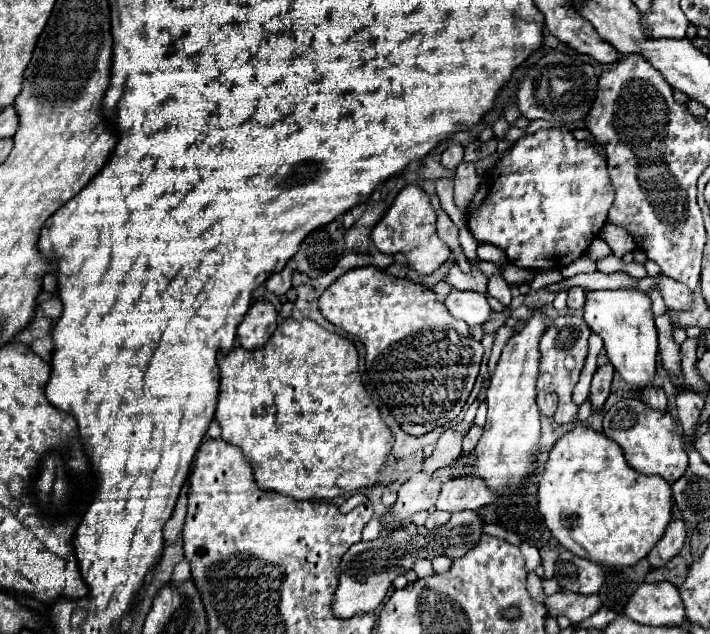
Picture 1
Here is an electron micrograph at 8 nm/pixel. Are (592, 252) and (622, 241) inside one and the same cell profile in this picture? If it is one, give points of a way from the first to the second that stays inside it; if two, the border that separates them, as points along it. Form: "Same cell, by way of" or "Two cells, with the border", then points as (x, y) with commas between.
Two cells, with the border (599, 235), (600, 238), (602, 238), (602, 240), (604, 240), (604, 242), (606, 242), (606, 244), (610, 246), (610, 248), (612, 248), (614, 253)

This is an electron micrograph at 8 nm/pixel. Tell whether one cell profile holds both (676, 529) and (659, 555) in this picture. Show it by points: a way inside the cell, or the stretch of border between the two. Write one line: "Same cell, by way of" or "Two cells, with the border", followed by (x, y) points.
Same cell, by way of (662, 551)

